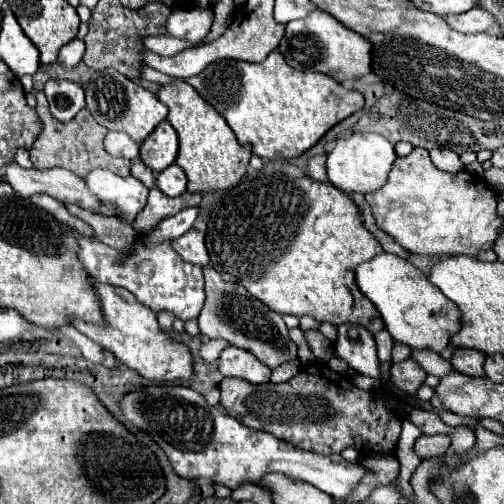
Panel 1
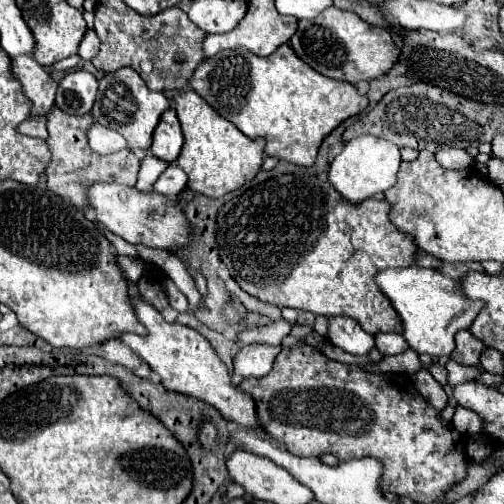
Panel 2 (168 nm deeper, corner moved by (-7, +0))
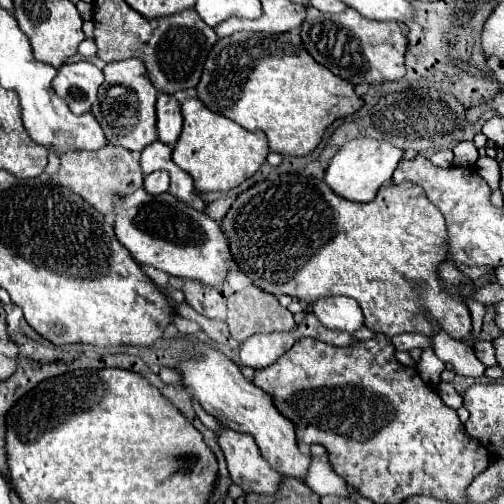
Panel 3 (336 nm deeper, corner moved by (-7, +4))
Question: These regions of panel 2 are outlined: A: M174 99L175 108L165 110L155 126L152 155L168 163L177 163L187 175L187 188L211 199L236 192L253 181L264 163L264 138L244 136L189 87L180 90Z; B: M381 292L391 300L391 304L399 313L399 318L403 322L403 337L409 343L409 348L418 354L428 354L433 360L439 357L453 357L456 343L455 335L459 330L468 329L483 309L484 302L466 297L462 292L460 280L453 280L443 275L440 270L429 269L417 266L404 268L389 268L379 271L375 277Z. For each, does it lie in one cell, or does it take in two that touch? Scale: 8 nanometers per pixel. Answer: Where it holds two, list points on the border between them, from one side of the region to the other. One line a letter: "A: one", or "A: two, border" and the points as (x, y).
A: two, border (174, 108), (183, 138), (180, 151), (174, 161)
B: one

